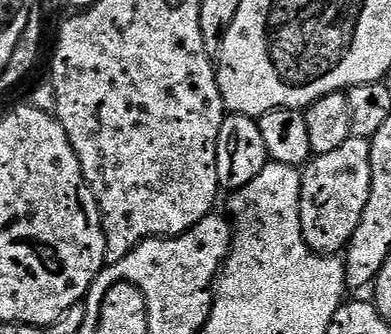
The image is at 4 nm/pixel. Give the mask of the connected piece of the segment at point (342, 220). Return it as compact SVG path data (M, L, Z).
M349 137L335 151L313 157L301 169L301 226L303 239L311 251L337 255L348 245L355 227L363 219L363 209L371 195L370 138Z

